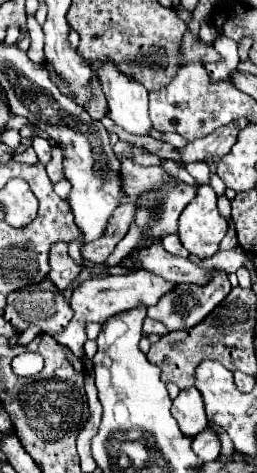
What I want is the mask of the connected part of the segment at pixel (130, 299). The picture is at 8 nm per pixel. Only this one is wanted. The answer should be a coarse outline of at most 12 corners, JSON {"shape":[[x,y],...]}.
{"shape":[[138,269],[86,279],[70,297],[65,331],[52,335],[84,357],[86,325],[154,305],[174,287]]}

